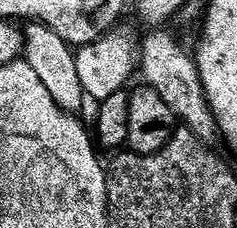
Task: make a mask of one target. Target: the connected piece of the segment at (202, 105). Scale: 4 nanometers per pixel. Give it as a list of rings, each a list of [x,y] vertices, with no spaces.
[[[153,28],[148,31],[150,34],[139,42],[139,74],[159,96],[171,112],[175,112],[178,123],[184,129],[191,131],[195,137],[202,142],[209,144],[218,137],[219,131],[217,121],[213,115],[213,109],[209,107],[209,101],[203,88],[203,80],[199,76],[197,59],[192,53],[189,54],[165,31],[165,28]]]

